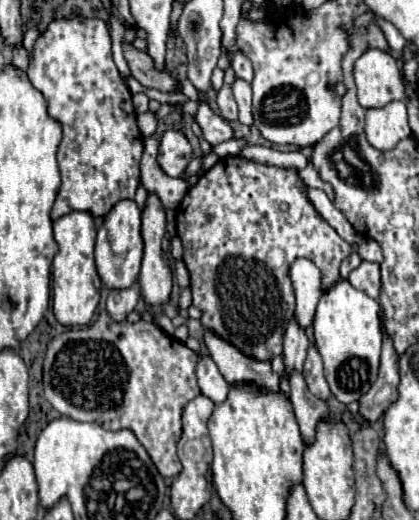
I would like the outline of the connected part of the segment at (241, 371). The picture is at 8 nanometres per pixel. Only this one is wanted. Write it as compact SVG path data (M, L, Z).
M205 331L205 345L229 385L231 381L255 381L255 385L263 385L263 389L279 393L279 375L271 369L269 361L261 363L245 357L233 345L211 331Z

